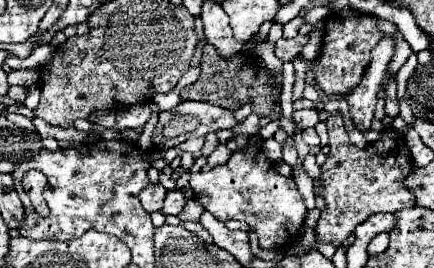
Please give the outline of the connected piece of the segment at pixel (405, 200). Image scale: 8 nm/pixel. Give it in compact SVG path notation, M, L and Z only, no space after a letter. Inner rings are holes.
M332 116L328 120L328 136L330 136L330 154L322 164L322 186L324 186L324 202L326 208L316 226L318 240L328 244L342 244L350 232L366 218L378 212L400 212L404 208L414 206L414 194L404 188L404 178L416 168L406 146L402 132L394 128L386 130L380 142L368 144L366 148L358 148L350 144L348 134L344 130L342 118Z

